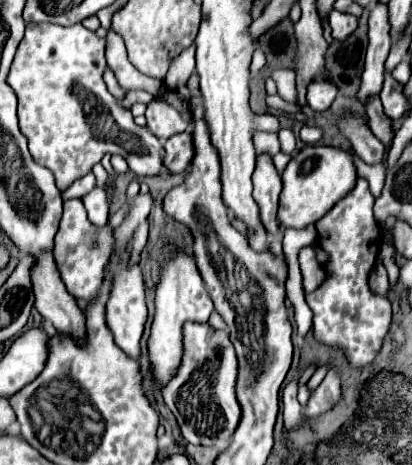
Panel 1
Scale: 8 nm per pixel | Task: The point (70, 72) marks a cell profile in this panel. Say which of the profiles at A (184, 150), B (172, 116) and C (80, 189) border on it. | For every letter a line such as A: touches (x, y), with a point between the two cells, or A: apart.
A: touches (164, 154)
B: touches (153, 134)
C: touches (76, 180)

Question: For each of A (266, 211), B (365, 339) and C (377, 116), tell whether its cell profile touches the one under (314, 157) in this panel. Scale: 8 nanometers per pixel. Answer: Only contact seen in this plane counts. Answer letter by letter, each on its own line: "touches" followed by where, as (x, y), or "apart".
A: touches (278, 202)
B: touches (338, 200)
C: apart

